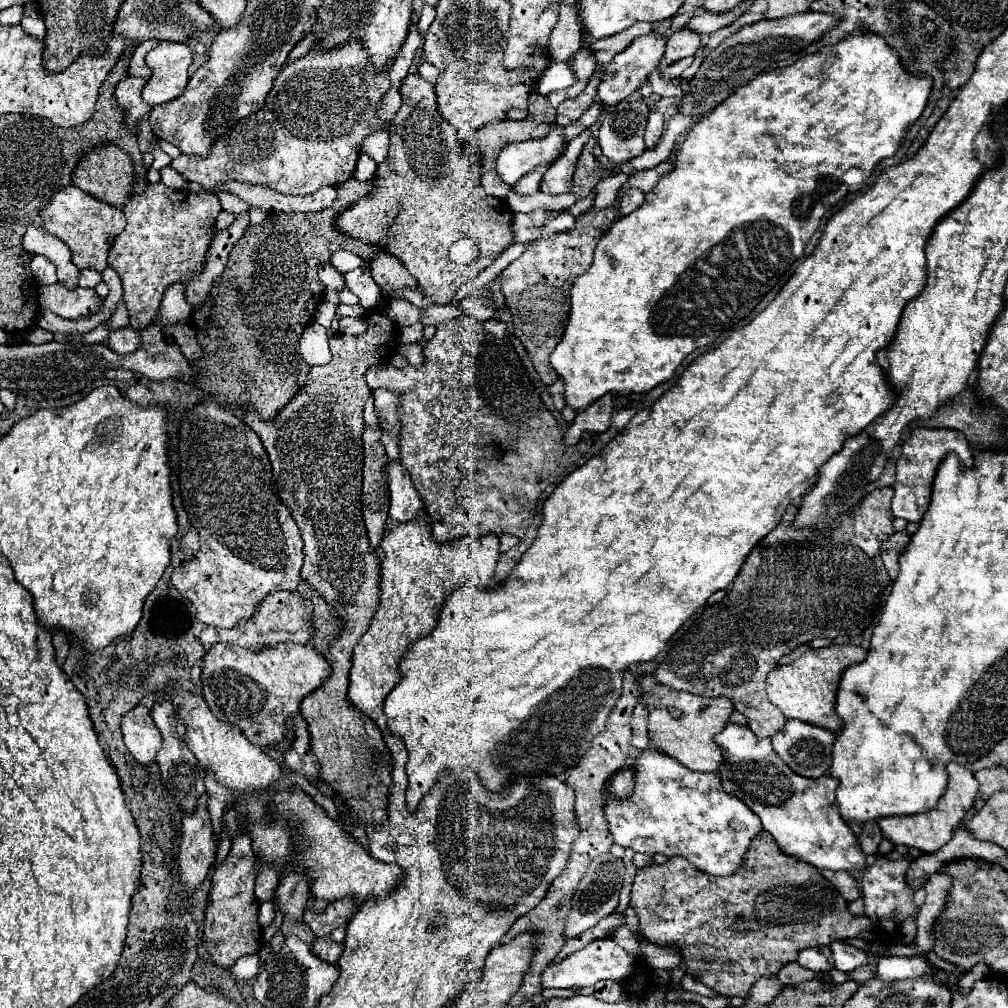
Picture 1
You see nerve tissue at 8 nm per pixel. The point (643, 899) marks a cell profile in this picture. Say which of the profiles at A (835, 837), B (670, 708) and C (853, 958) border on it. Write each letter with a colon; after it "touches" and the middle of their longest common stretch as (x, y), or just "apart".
A: touches (790, 854)
B: apart
C: touches (836, 939)

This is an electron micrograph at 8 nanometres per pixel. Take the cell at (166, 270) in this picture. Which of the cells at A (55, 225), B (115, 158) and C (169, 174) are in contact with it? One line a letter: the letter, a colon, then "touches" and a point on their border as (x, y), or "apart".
A: touches (116, 236)
B: touches (126, 200)
C: touches (173, 188)

